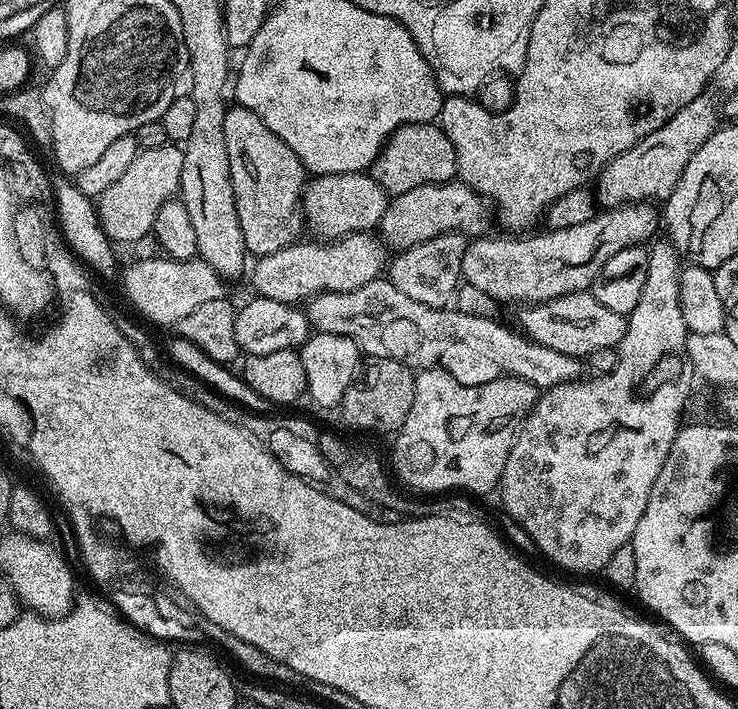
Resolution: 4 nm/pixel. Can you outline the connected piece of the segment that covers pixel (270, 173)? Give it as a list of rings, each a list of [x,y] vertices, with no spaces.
[[[239,106],[227,109],[225,136],[234,206],[247,251],[259,258],[297,243],[301,239],[300,231],[303,233],[306,228],[302,211],[306,169],[298,154],[294,154],[294,150],[290,150],[290,146],[258,118],[258,114]]]

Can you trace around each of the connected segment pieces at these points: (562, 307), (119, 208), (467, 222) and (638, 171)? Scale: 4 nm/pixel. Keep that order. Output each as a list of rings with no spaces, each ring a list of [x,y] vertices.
[[[588,290],[562,294],[562,298],[541,304],[530,304],[521,307],[519,312],[519,331],[528,339],[542,346],[550,346],[550,350],[558,350],[558,354],[577,358],[587,358],[594,350],[619,349],[628,325],[626,316],[614,314],[614,310],[602,306],[602,302],[598,302],[598,298],[594,298]]]
[[[169,142],[157,149],[140,148],[126,174],[118,178],[95,201],[101,228],[116,246],[136,244],[151,233],[158,210],[179,193],[182,178],[184,149],[179,143]]]
[[[458,178],[444,184],[414,186],[406,194],[398,194],[389,199],[386,214],[382,214],[378,225],[378,235],[392,250],[403,250],[430,242],[443,232],[463,232],[469,238],[484,238],[493,231],[494,208],[470,186]]]
[[[712,90],[698,94],[698,98],[678,110],[674,118],[670,118],[662,126],[658,126],[658,130],[642,137],[634,146],[618,154],[600,171],[594,181],[597,205],[607,210],[621,208],[624,204],[667,200],[690,158],[705,144],[708,137],[716,133],[721,120],[722,112]]]

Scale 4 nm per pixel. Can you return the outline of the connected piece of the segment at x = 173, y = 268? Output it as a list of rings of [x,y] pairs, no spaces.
[[[201,258],[191,260],[136,260],[124,272],[124,292],[128,300],[152,324],[174,326],[186,314],[198,310],[206,302],[225,295],[225,281]]]

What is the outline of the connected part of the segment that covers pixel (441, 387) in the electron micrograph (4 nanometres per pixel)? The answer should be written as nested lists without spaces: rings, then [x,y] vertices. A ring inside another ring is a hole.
[[[440,368],[417,371],[415,378],[414,406],[410,406],[406,422],[394,436],[395,479],[416,492],[461,488],[476,496],[495,493],[516,434],[536,404],[537,388],[525,380],[511,378],[482,386],[462,386]]]

